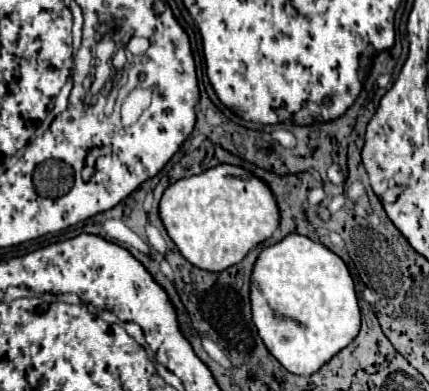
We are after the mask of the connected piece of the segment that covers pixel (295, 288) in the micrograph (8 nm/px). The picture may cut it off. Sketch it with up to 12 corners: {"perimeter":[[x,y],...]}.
{"perimeter":[[304,235],[266,247],[252,319],[312,375],[360,329],[346,263]]}

